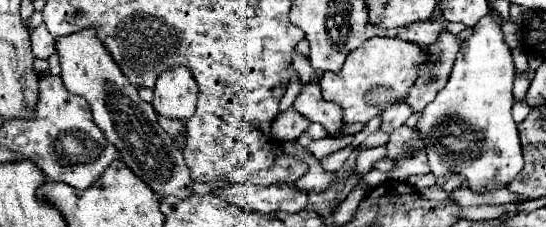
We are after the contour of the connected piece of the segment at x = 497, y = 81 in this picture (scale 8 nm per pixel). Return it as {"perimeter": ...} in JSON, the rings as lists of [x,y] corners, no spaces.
{"perimeter":[[[485,16],[479,20],[479,24],[473,28],[471,36],[463,40],[461,52],[457,54],[453,72],[449,76],[449,84],[437,94],[433,104],[429,104],[423,110],[423,116],[417,124],[419,132],[425,136],[425,146],[429,152],[429,164],[449,164],[449,170],[459,172],[467,178],[471,190],[481,192],[493,192],[497,188],[505,188],[523,168],[523,152],[519,144],[517,124],[511,118],[511,106],[513,106],[513,78],[515,78],[515,66],[511,60],[511,48],[503,40],[503,32],[497,22],[491,20],[491,16]]]}

